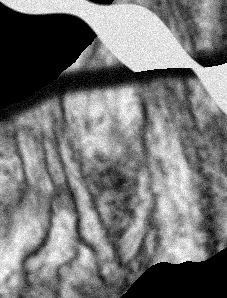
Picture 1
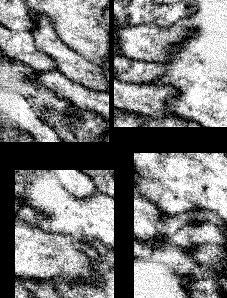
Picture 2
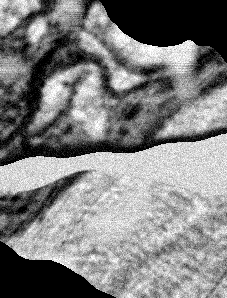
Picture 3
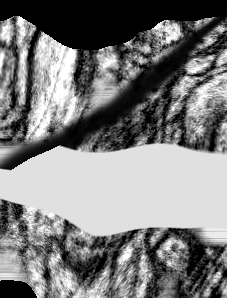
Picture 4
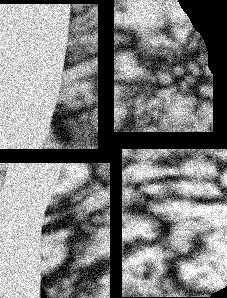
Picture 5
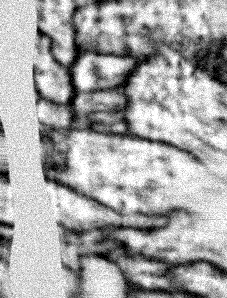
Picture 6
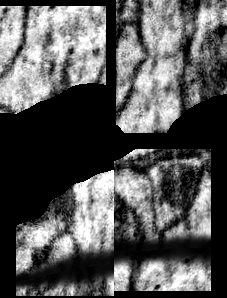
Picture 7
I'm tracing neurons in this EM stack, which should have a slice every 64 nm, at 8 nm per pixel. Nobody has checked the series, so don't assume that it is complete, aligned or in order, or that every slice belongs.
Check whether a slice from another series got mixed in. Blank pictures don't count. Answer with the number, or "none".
3

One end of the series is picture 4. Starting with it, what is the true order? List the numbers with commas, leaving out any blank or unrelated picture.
4, 5, 2, 1, 6, 7

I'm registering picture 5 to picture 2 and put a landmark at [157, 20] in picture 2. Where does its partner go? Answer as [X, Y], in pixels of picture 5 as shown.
[151, 248]

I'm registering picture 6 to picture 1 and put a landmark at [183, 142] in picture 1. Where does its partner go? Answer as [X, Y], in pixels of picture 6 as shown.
[84, 234]

